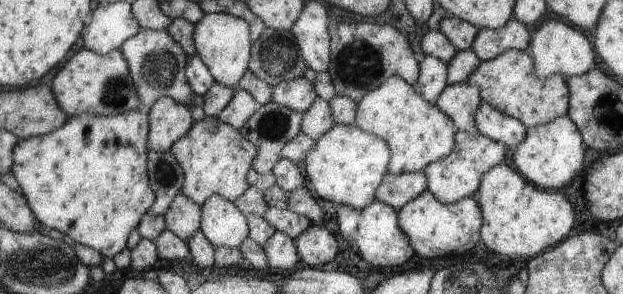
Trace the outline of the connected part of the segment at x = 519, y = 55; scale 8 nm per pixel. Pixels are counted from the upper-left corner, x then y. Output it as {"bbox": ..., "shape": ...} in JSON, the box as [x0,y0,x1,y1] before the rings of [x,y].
{"bbox":[467,50,570,127],"shape":[[[507,50],[500,56],[482,61],[471,72],[467,83],[478,85],[482,101],[502,110],[514,118],[519,118],[528,127],[546,124],[564,116],[570,109],[570,88],[561,74],[540,78],[534,72],[534,58],[526,50]]]}

